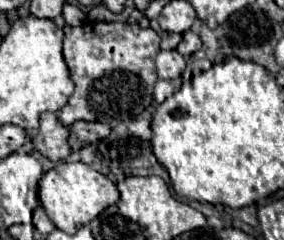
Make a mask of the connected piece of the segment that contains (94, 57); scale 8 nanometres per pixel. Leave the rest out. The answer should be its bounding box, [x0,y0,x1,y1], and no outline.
[61,21,161,127]

